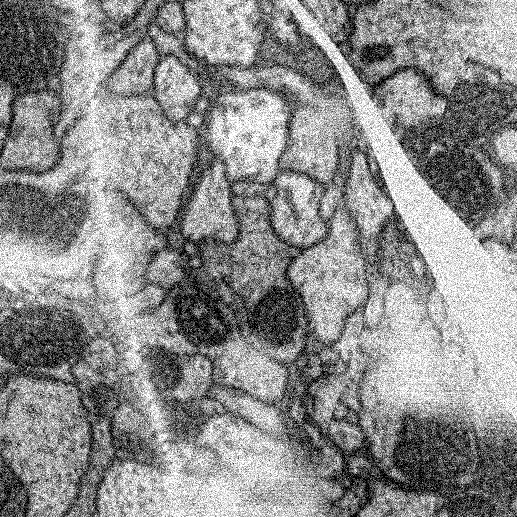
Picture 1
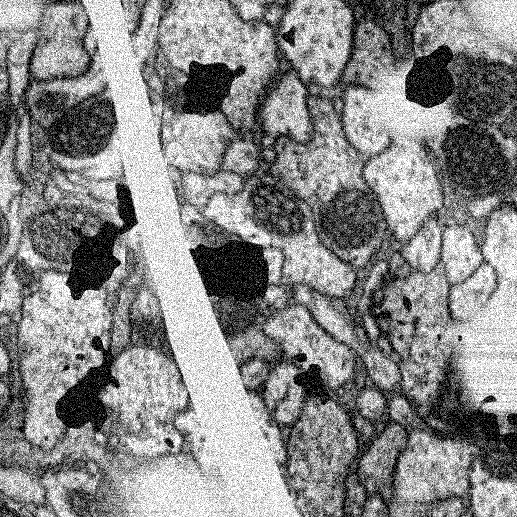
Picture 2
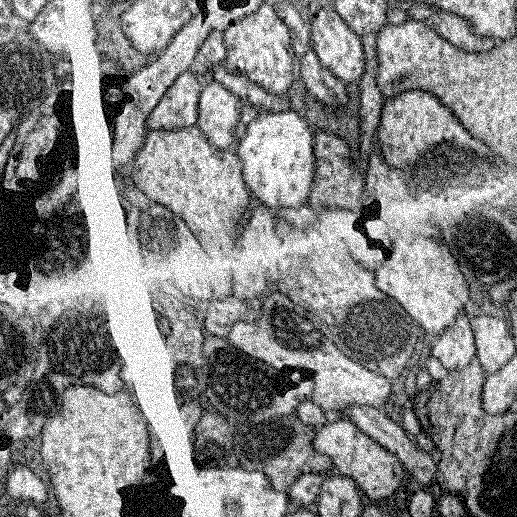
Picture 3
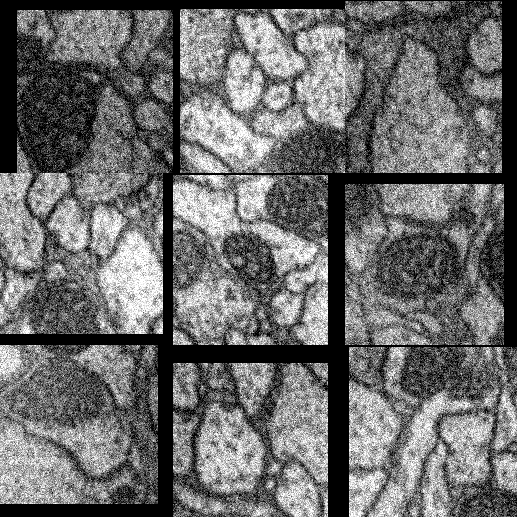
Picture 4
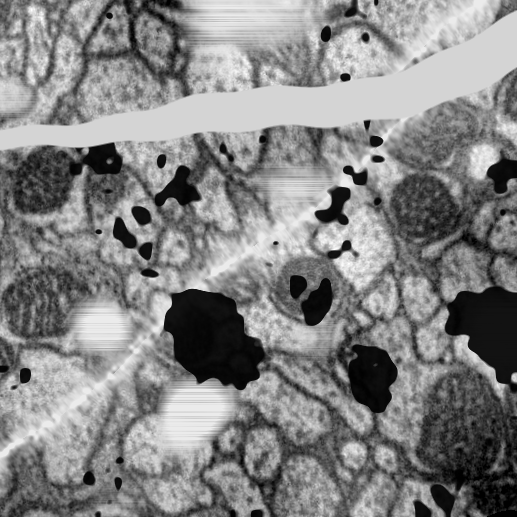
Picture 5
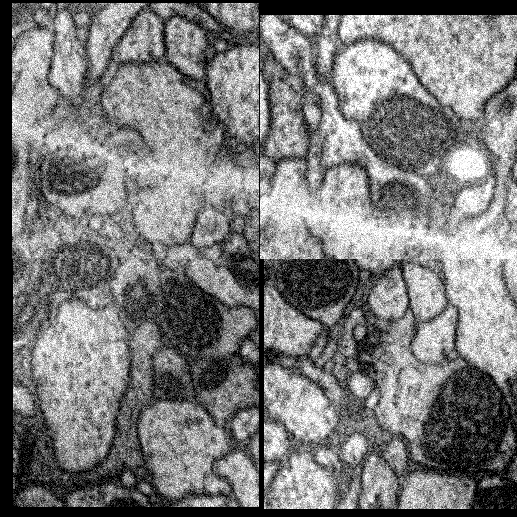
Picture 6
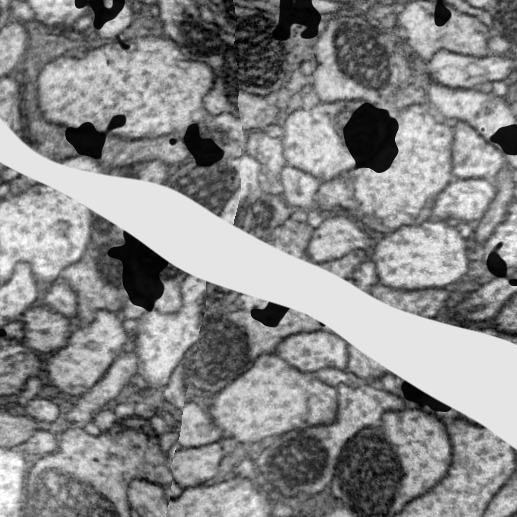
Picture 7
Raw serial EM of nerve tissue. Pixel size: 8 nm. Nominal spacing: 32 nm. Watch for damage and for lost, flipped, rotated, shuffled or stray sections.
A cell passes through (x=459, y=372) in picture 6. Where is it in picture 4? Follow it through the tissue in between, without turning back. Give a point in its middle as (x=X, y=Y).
(x=77, y=124)

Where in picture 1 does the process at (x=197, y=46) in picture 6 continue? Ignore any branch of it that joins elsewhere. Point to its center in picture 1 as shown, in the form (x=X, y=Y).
(x=178, y=90)

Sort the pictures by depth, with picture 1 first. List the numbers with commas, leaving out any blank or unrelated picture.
1, 4, 2, 5, 3, 7, 6

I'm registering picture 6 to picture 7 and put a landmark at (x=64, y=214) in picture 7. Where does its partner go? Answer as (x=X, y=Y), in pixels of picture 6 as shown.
(x=169, y=427)

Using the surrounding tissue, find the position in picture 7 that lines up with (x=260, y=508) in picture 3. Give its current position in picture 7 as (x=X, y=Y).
(x=47, y=253)

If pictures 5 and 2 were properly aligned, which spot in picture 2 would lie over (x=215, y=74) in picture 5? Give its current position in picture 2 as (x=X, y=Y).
(x=313, y=26)

